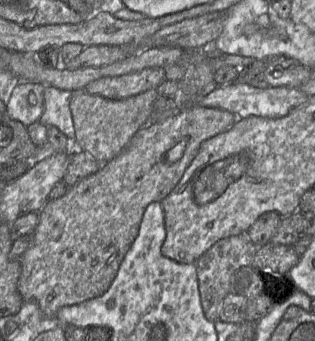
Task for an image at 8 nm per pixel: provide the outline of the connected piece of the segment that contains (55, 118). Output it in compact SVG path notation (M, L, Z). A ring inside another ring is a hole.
M46 86L44 90L44 109L39 120L44 126L54 126L70 140L72 147L75 140L75 129L70 110L73 91Z

